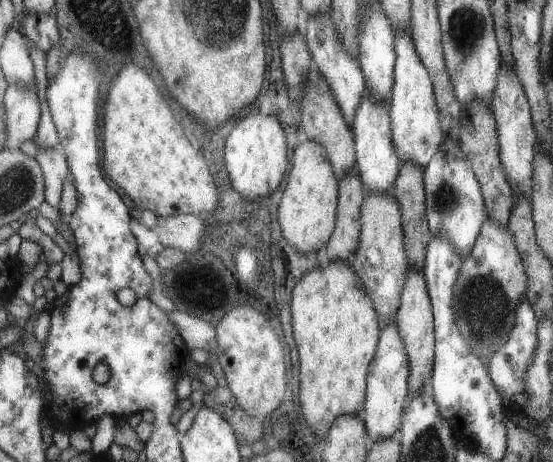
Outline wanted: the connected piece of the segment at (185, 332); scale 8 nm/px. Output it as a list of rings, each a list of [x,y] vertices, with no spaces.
[[[172,311],[169,314],[171,324],[175,326],[178,334],[183,336],[183,342],[186,343],[189,352],[193,349],[202,349],[207,353],[216,352],[216,331],[209,322],[178,311]]]

